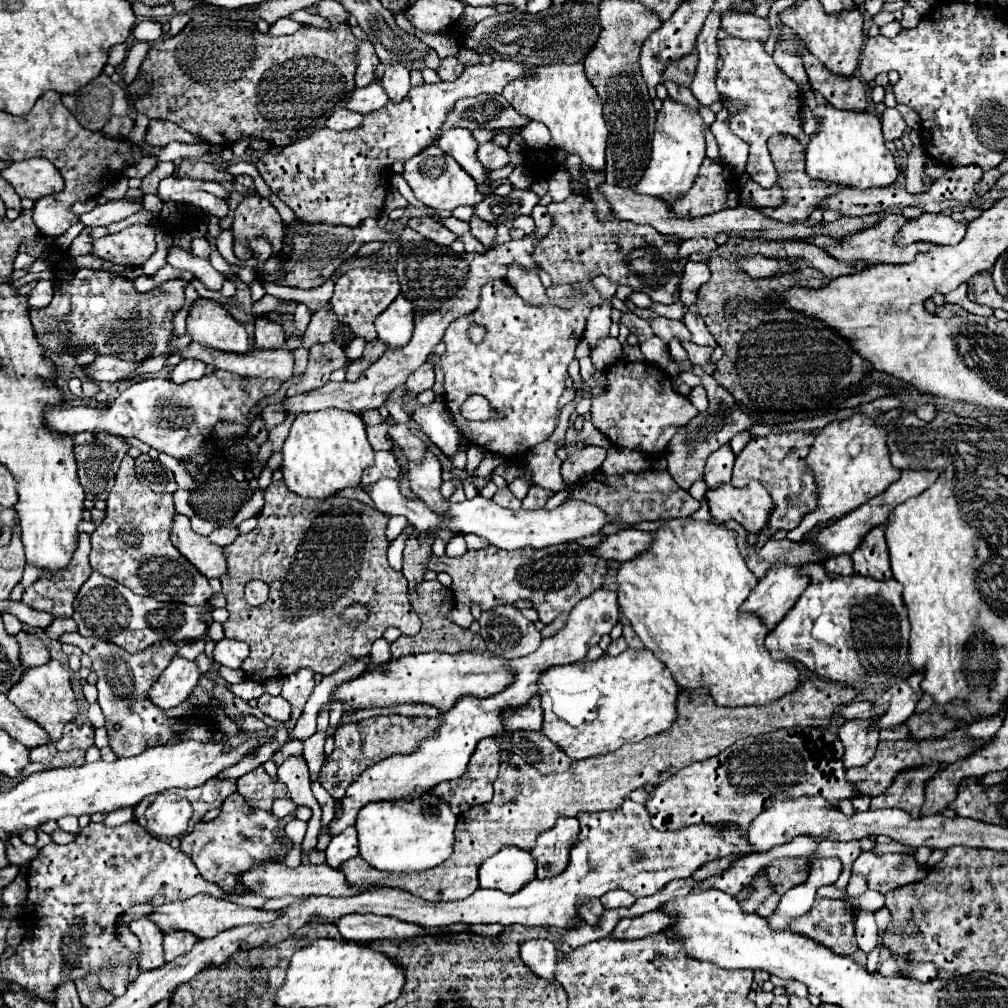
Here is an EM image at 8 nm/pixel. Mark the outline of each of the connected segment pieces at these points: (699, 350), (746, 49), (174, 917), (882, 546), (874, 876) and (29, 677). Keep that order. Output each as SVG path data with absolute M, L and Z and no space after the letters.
M683 343L685 351L689 353L689 359L693 365L699 365L707 375L713 375L715 373L715 363L711 363L711 353L713 353L713 347L701 347L701 345L695 345L695 343Z
M727 37L717 45L719 45L719 55L723 59L723 67L717 75L717 89L727 101L743 101L747 105L745 111L737 111L735 115L729 117L731 131L751 147L747 173L761 187L769 189L777 183L777 170L767 151L767 139L775 133L789 133L797 137L805 147L809 143L809 135L805 135L801 127L803 95L799 93L795 81L787 79L787 75L783 75L781 69L775 65L773 57L765 53L763 43L755 39L747 41L747 39Z
M195 895L183 903L167 903L157 907L157 911L153 915L149 915L151 921L155 921L161 931L173 931L173 929L181 929L181 931L189 931L197 937L209 939L215 937L217 933L225 931L225 929L233 929L233 927L241 927L241 925L251 925L251 923L267 923L273 921L275 917L279 917L279 911L265 911L265 909L249 909L249 907L241 907L237 903L231 903L227 899L219 899L213 895Z
M879 525L867 533L861 545L853 551L855 573L871 579L891 579L887 543L885 543L885 525Z
M861 853L853 865L853 873L865 875L869 889L887 893L895 887L921 881L927 875L927 865L917 863L911 855Z
M55 659L41 667L29 669L23 679L9 691L7 697L11 703L15 703L15 707L19 707L19 711L23 711L25 717L33 719L39 727L43 727L51 741L61 739L63 725L73 721L73 717L77 715L77 699L69 683L69 671Z

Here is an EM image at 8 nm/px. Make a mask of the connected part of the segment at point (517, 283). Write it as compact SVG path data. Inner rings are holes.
M511 265L509 273L507 273L507 283L529 305L547 305L547 301L549 301L549 297L545 293L545 287L539 281L537 269L527 271L523 267Z

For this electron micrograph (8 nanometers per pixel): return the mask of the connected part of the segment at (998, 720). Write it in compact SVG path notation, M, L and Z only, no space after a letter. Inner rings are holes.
M989 717L977 723L971 723L971 727L967 729L969 735L973 735L973 739L989 739L995 735L995 731L999 731L999 727L1003 725L1003 717Z

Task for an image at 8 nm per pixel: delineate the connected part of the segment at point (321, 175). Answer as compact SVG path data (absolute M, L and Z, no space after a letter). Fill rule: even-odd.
M493 61L489 65L473 65L465 67L465 73L453 81L453 83L437 83L437 85L419 85L411 87L409 95L401 103L387 103L383 109L373 111L371 115L365 115L363 127L353 131L331 131L331 129L319 129L313 135L299 139L287 147L283 147L279 153L265 153L257 161L257 171L263 177L263 181L269 185L269 189L287 203L297 217L307 219L309 223L335 223L335 225L347 225L357 227L367 217L377 217L384 208L384 201L388 186L388 170L399 159L411 159L413 155L421 153L425 147L429 147L439 133L439 127L443 125L445 115L451 111L457 99L467 95L499 95L507 83L513 79L525 77L531 67L525 63L515 61Z

